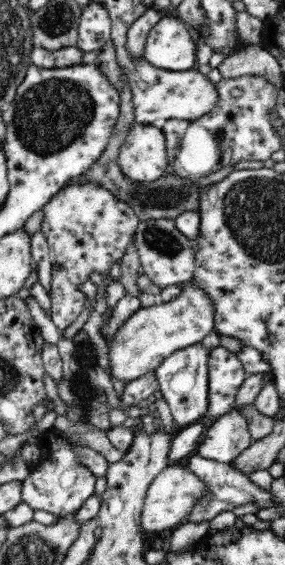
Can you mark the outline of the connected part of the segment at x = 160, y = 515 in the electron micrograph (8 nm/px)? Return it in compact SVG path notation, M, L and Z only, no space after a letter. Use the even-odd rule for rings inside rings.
M180 465L163 469L149 485L140 518L143 533L161 535L165 529L172 531L187 521L195 503L206 495L206 484Z

